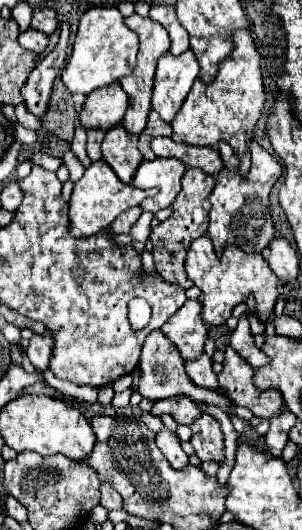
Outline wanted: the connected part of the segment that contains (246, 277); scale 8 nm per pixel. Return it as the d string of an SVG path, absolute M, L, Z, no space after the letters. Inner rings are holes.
M201 236L191 242L185 270L195 286L203 292L203 320L213 326L223 324L231 316L231 308L239 304L247 294L255 294L261 320L269 318L279 298L279 278L271 272L263 254L247 254L241 248L235 248L235 244L227 244L219 258L213 250L213 242L209 236Z

